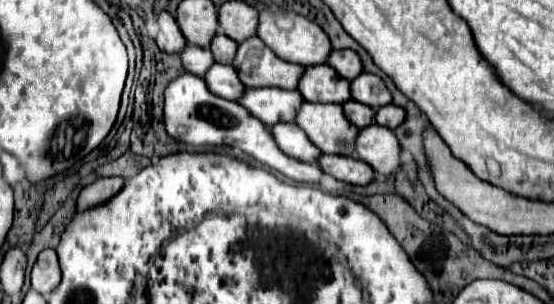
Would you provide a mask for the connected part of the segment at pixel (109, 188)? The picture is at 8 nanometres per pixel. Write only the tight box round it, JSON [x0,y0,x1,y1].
[77,178,123,212]

